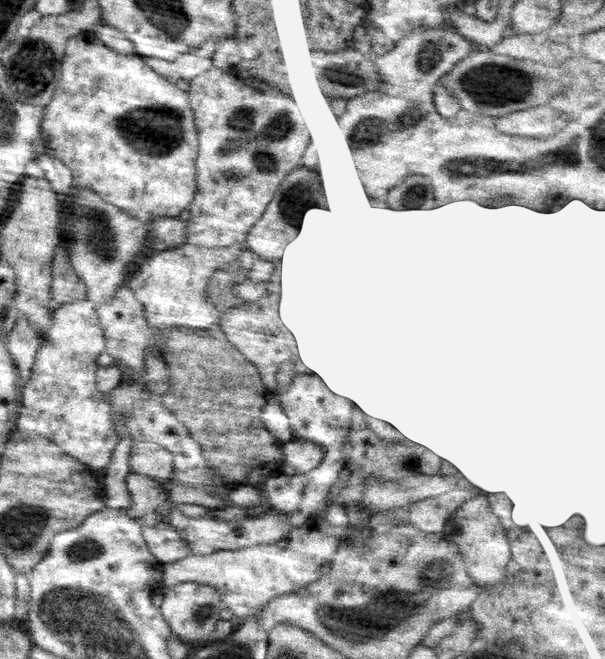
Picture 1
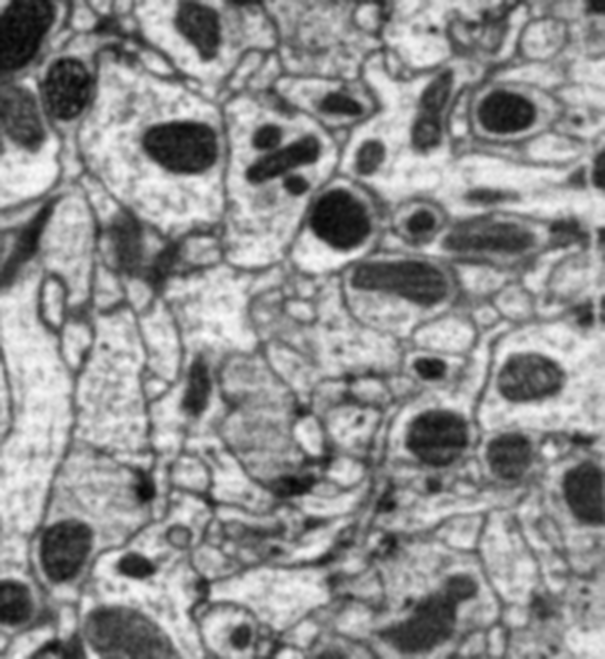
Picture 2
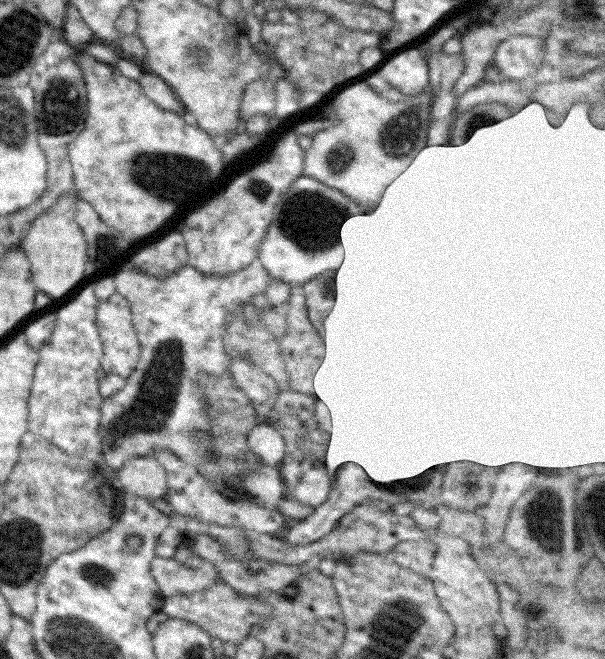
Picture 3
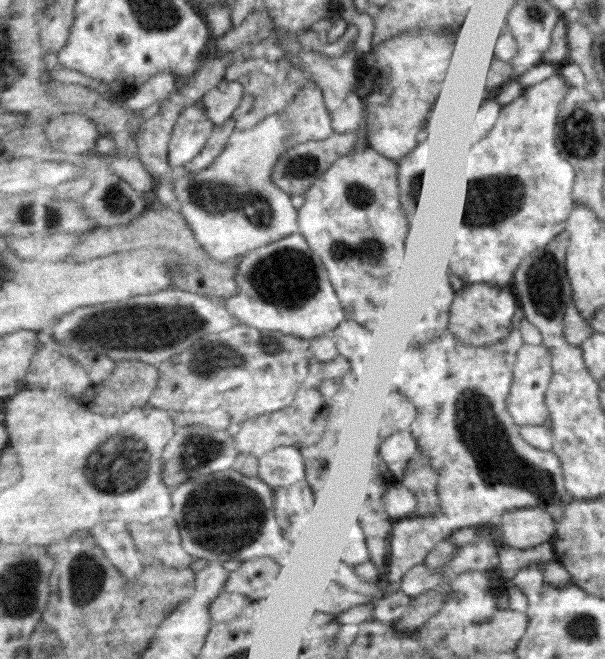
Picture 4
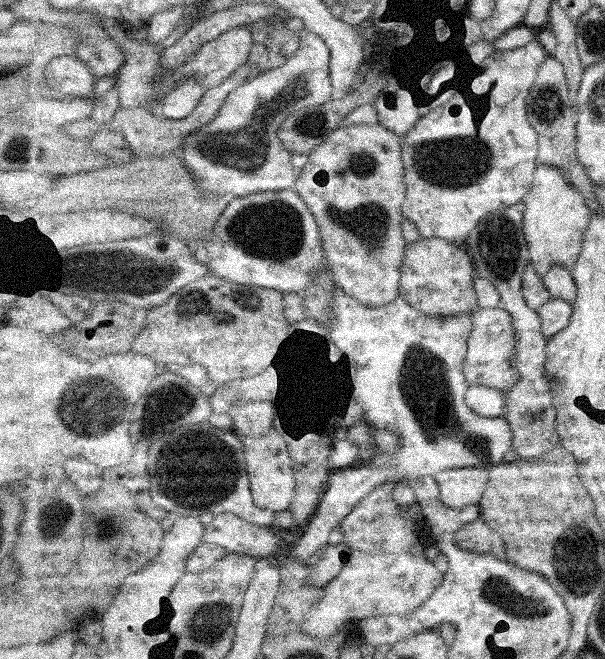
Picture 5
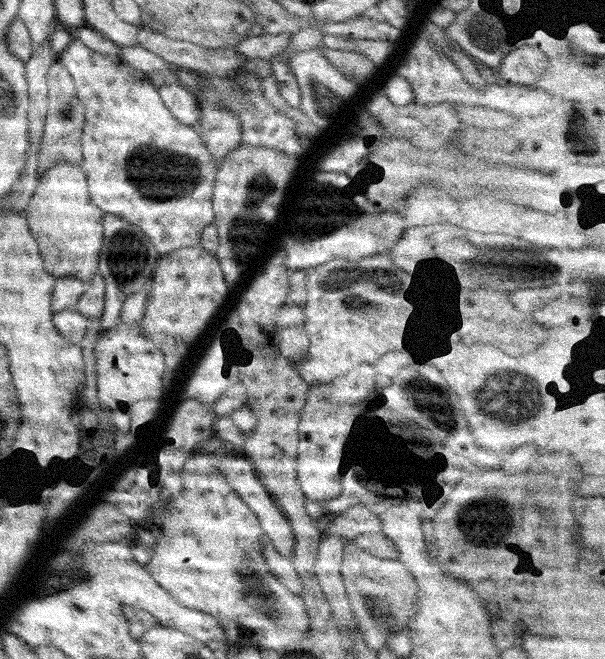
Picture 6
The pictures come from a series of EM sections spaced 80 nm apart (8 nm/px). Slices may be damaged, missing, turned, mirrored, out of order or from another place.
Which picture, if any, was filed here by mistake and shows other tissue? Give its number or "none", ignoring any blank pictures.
none

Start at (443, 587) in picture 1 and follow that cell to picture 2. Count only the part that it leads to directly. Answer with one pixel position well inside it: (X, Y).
(434, 595)

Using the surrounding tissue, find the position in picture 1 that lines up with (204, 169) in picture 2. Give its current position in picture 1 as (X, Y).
(169, 151)

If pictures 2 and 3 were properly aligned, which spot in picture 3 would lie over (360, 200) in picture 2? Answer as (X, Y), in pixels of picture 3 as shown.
(328, 208)

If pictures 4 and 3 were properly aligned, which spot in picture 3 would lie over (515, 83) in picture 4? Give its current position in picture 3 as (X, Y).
(123, 57)

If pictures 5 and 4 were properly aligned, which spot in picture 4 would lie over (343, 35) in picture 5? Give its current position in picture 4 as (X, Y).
(332, 72)

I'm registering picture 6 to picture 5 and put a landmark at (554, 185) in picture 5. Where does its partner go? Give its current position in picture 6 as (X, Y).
(65, 196)

